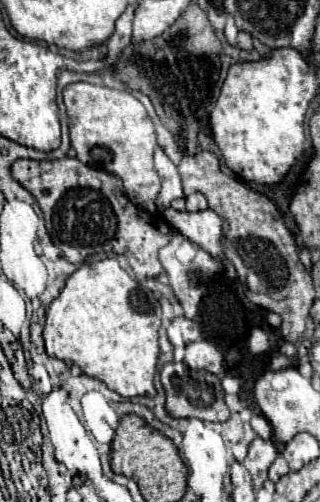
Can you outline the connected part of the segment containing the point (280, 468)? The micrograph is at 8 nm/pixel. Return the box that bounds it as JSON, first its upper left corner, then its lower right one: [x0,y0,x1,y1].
[270,456,290,482]

